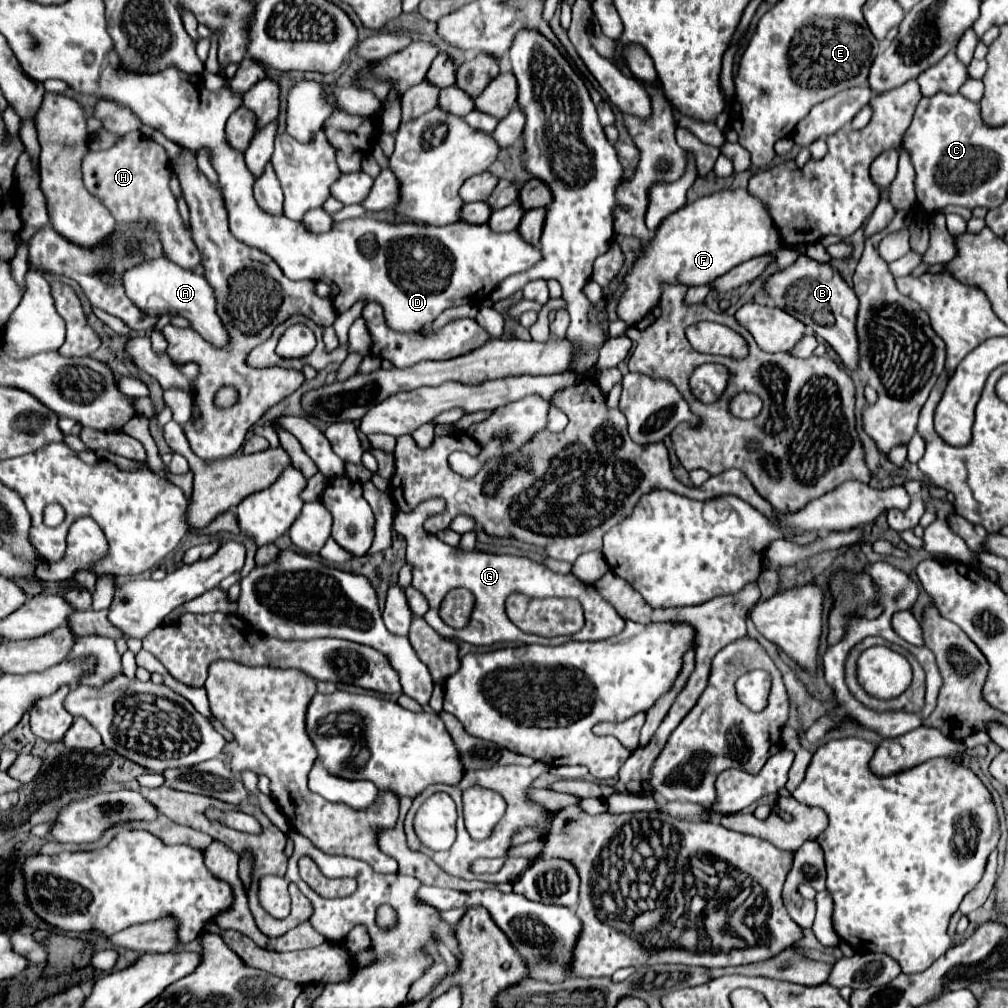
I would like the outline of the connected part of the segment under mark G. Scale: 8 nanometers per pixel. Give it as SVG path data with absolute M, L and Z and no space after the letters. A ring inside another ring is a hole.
M433 498L419 504L413 513L395 513L395 529L401 533L407 541L407 561L413 565L413 581L411 585L419 589L427 601L429 611L425 613L425 621L445 639L459 639L471 645L493 645L493 643L523 643L523 645L561 645L567 641L595 641L595 639L607 639L617 633L621 633L625 621L617 615L611 603L603 601L599 593L595 593L595 587L579 581L573 573L561 575L547 569L543 563L537 563L529 557L519 555L491 555L485 551L463 551L455 549L443 541L439 541L436 535L427 533L423 529L423 522L431 515L442 513L445 510L445 501L441 498ZM465 587L475 595L475 611L471 613L471 621L463 629L451 629L447 627L439 617L439 605L443 597L449 593L449 589ZM511 593L523 593L533 599L545 599L545 597L577 597L585 611L585 627L575 635L565 637L539 637L531 633L523 633L519 627L511 623L511 619L505 613L505 601Z

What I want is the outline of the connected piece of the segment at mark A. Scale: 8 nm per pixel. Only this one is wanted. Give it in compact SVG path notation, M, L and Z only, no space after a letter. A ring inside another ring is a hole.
M155 259L155 261L147 261L143 265L129 269L123 275L123 285L125 285L127 297L145 313L183 315L191 321L193 329L199 331L201 337L205 341L209 341L213 347L223 349L229 345L229 333L227 333L221 317L217 315L217 299L215 299L213 287L205 281L205 277L201 277L193 271L187 271L187 269L179 269L169 259Z

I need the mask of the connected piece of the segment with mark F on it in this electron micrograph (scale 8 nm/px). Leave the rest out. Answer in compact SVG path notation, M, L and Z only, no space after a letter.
M727 189L701 197L661 223L661 229L657 229L653 241L625 277L627 291L619 301L617 315L627 325L635 325L659 303L661 283L685 283L689 287L713 283L733 267L753 257L775 253L779 247L779 231L767 213L767 205L747 189Z

